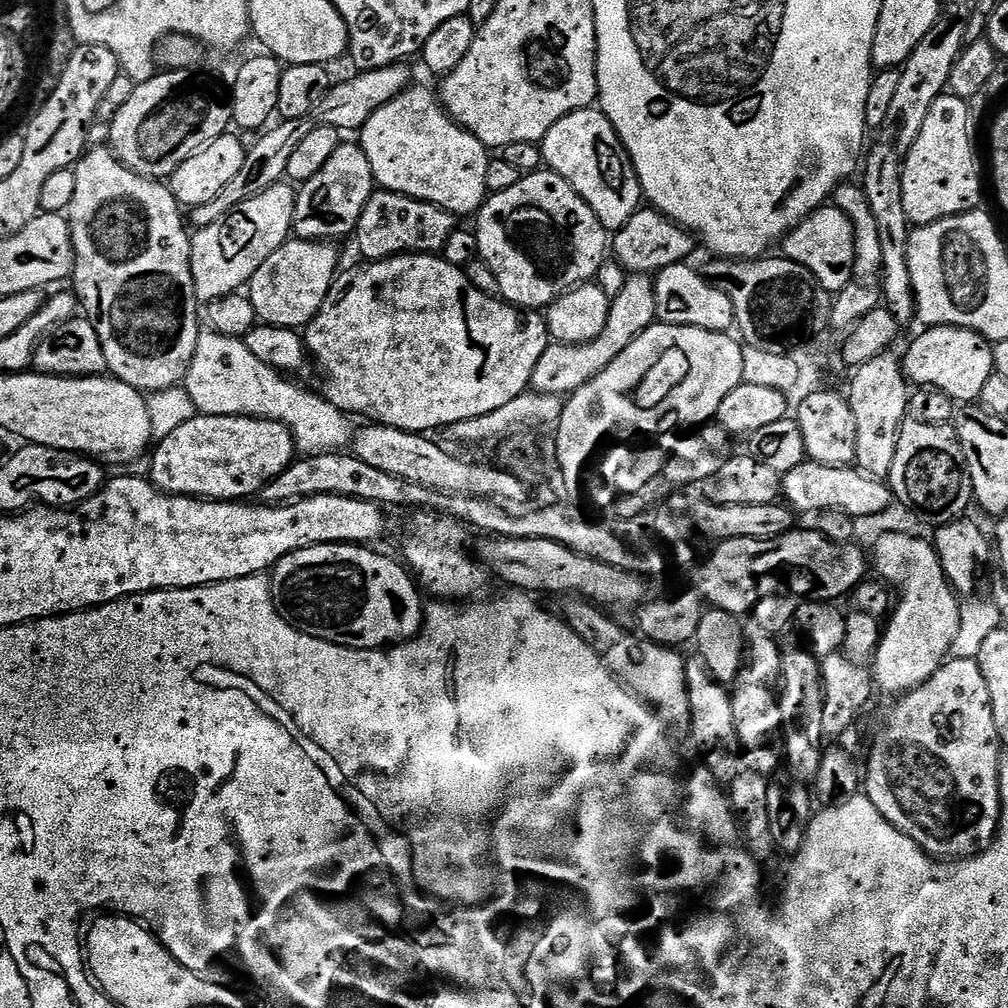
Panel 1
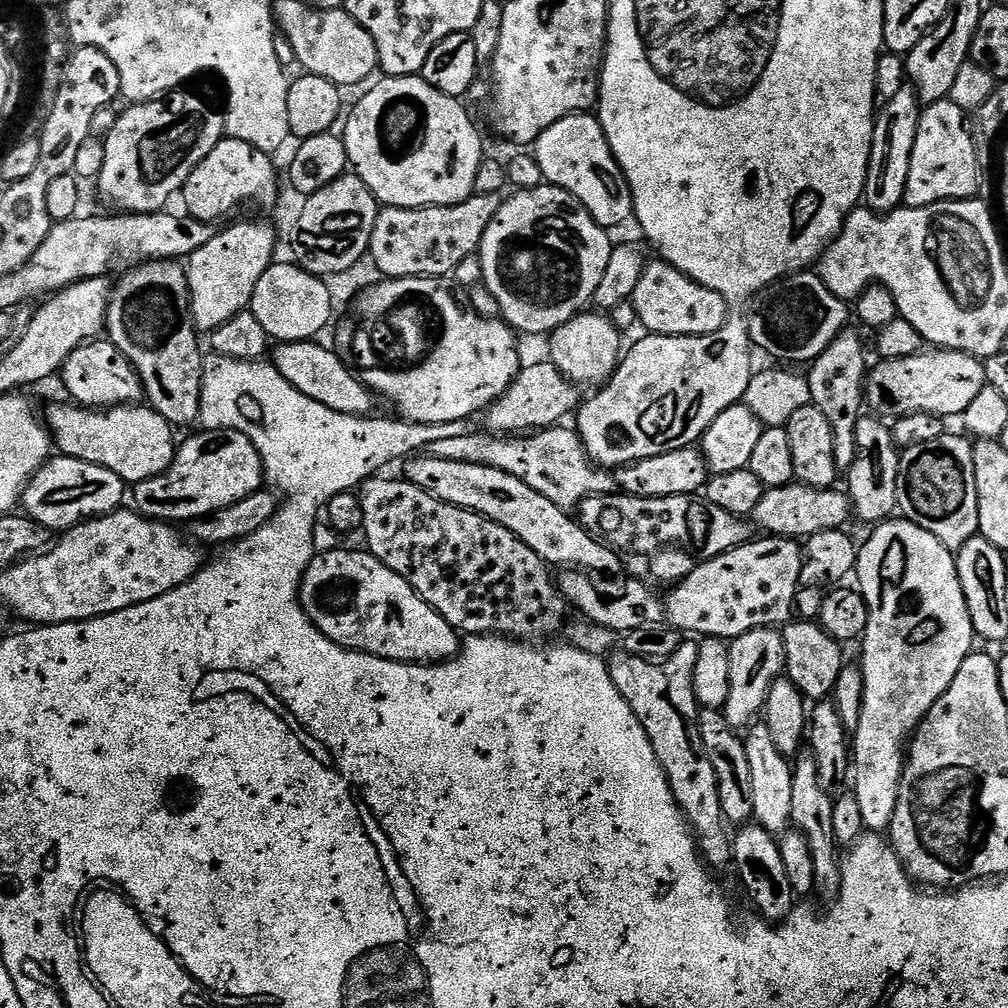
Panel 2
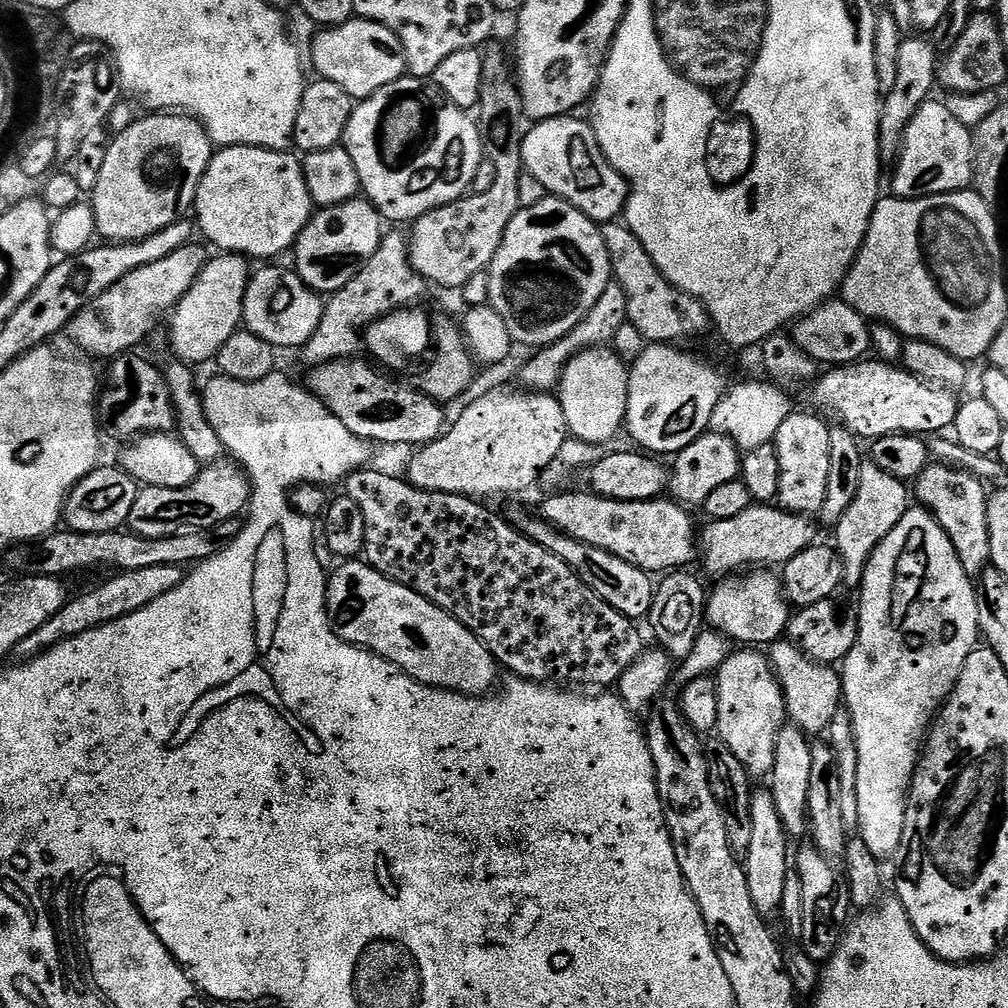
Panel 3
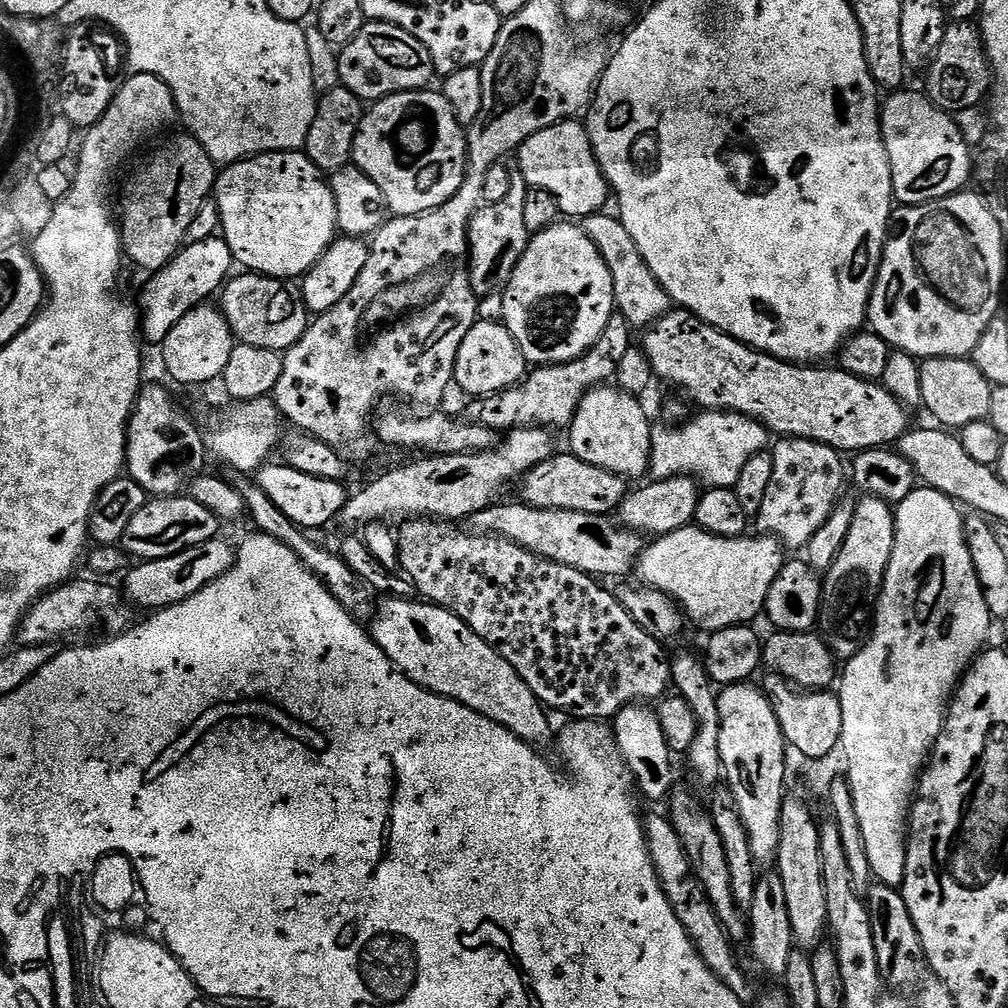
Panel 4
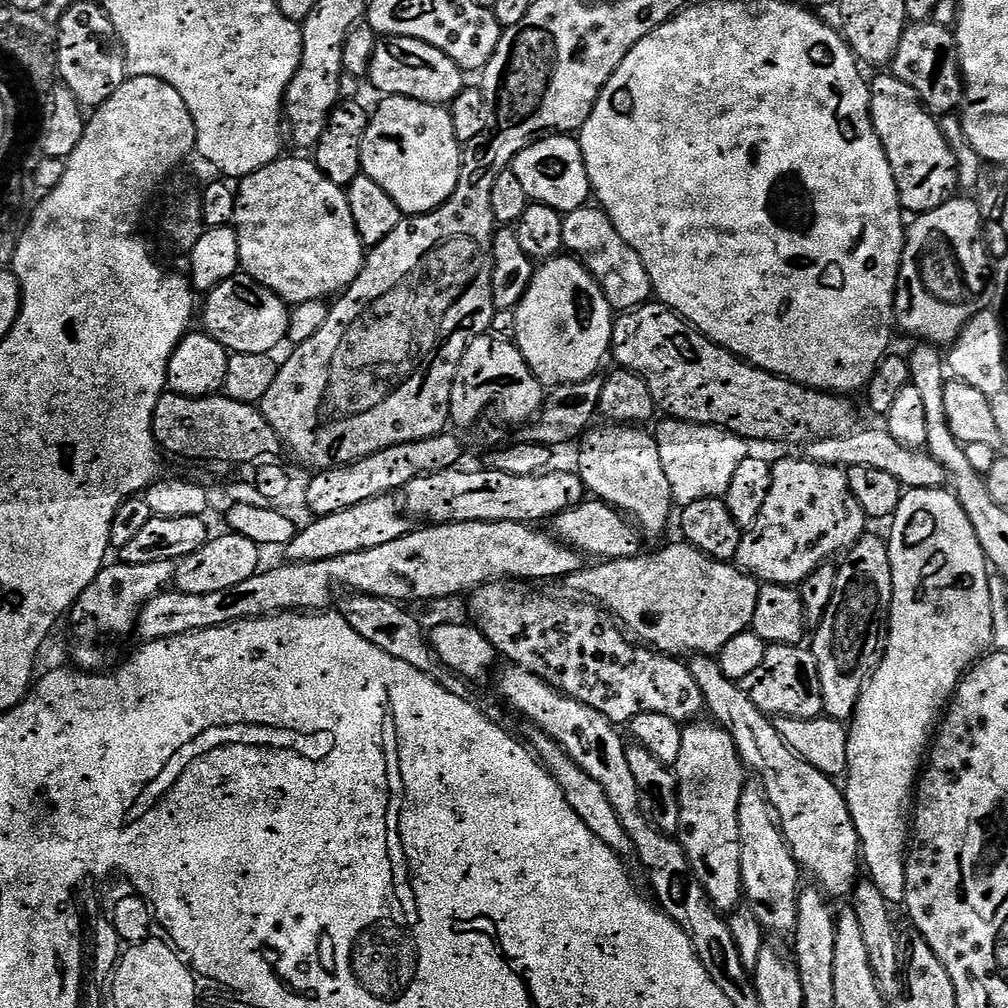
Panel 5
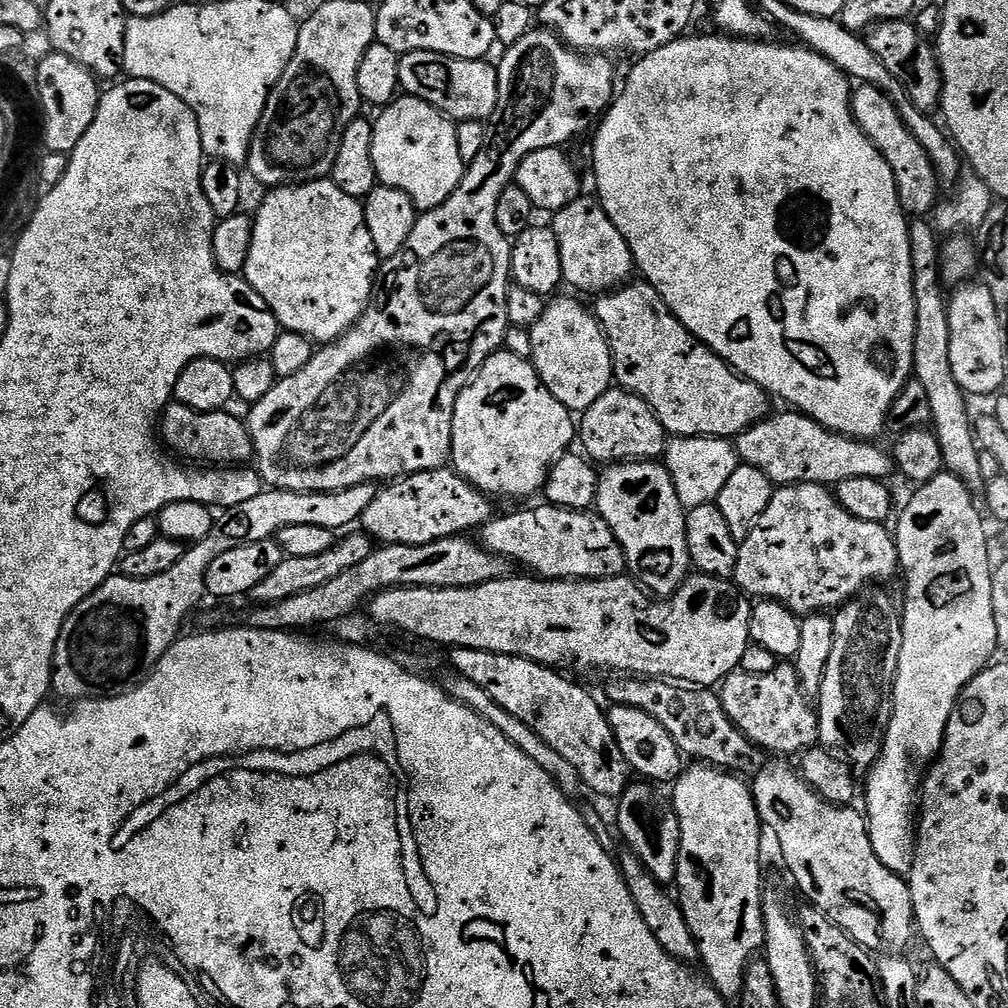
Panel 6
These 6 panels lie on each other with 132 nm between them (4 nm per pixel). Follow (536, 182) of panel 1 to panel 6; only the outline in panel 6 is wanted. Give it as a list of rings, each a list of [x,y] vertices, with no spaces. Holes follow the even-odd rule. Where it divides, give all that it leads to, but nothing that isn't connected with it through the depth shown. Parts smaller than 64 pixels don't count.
[[[556,300],[544,309],[542,318],[533,324],[532,364],[540,380],[573,414],[582,414],[602,394],[613,387],[612,351],[608,348],[608,339],[599,320],[591,311],[588,312],[576,300]]]

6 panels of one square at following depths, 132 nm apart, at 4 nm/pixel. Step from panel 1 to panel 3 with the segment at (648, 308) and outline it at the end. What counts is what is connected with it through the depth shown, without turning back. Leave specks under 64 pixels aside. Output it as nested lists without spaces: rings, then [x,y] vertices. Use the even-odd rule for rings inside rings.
[[[501,390],[486,394],[472,405],[461,407],[460,417],[431,444],[425,444],[406,465],[406,479],[416,488],[427,492],[445,492],[455,496],[516,496],[537,486],[543,472],[566,441],[570,439],[566,410],[559,399],[547,392],[531,390]]]

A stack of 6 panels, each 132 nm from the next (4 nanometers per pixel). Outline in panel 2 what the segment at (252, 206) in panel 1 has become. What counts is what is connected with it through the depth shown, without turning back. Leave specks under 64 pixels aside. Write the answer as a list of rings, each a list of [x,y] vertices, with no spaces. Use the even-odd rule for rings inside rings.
[[[248,220],[245,224],[232,224],[229,228],[221,227],[202,250],[187,257],[188,293],[192,299],[192,320],[201,333],[210,334],[222,322],[230,322],[234,314],[245,311],[251,305],[252,295],[258,286],[258,278],[266,274],[268,267],[274,263],[276,252],[276,232],[260,220]]]

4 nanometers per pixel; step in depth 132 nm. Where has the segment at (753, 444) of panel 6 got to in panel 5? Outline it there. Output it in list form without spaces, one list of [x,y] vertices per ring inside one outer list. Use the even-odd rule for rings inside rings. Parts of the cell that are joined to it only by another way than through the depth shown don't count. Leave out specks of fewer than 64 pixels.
[[[887,427],[863,428],[851,432],[849,436],[811,441],[806,448],[807,459],[842,469],[870,466],[872,470],[894,474],[894,478],[898,478],[898,482],[903,484],[905,489],[945,487],[945,470],[927,450],[904,446],[902,442],[898,442],[898,438],[894,438],[894,434],[888,432]]]

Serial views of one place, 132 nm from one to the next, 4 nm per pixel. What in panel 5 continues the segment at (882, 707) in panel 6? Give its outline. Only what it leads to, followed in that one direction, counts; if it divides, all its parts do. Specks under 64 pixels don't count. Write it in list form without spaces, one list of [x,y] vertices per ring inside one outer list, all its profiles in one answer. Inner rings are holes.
[[[865,534],[860,541],[852,548],[848,549],[846,555],[843,557],[844,565],[841,563],[836,570],[836,581],[834,582],[834,598],[830,600],[830,606],[826,610],[826,614],[820,625],[815,627],[816,637],[810,640],[810,647],[814,658],[818,662],[818,678],[822,682],[822,698],[824,699],[825,713],[831,719],[841,722],[848,722],[856,715],[856,707],[860,701],[860,696],[864,693],[864,688],[876,673],[876,667],[882,662],[884,651],[888,645],[888,619],[892,613],[892,567],[890,566],[890,554],[888,553],[888,545],[885,537],[872,536],[872,534]]]

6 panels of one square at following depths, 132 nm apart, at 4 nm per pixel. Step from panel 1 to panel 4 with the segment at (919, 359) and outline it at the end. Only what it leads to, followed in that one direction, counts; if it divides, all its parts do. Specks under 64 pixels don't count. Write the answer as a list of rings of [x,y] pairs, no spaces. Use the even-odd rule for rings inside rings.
[[[673,310],[657,320],[643,333],[642,347],[650,362],[655,379],[669,380],[680,392],[685,392],[700,410],[736,412],[764,425],[777,437],[797,436],[825,444],[841,454],[864,452],[867,448],[895,445],[909,431],[909,409],[900,404],[894,394],[886,391],[883,383],[863,380],[845,372],[839,366],[801,366],[768,356],[756,348],[738,342],[733,336],[719,332],[705,324],[693,312]]]

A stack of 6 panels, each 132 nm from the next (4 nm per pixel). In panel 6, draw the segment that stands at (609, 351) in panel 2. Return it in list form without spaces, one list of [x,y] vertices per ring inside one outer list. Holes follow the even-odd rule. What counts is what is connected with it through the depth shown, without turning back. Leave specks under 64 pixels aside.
[[[621,462],[605,467],[599,473],[595,511],[614,530],[614,538],[624,551],[631,579],[656,598],[671,598],[688,579],[690,561],[686,546],[686,509],[679,501],[671,474],[660,462]]]

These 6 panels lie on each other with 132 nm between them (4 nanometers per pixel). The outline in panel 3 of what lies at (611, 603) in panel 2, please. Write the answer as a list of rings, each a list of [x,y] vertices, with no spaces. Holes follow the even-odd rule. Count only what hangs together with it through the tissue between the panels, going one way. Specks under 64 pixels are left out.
[[[752,570],[721,579],[708,597],[706,620],[721,636],[740,646],[771,646],[787,633],[790,601],[779,575],[772,570]]]

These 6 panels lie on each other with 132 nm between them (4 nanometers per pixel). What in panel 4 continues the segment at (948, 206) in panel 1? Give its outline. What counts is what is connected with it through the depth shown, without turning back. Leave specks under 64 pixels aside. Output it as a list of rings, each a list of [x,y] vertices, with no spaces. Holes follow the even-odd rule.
[[[896,90],[889,100],[883,101],[880,109],[880,132],[884,136],[886,154],[890,162],[892,175],[892,194],[901,205],[925,204],[938,198],[952,196],[961,191],[969,183],[972,174],[972,152],[955,119],[949,113],[937,108],[927,95],[909,90]]]

